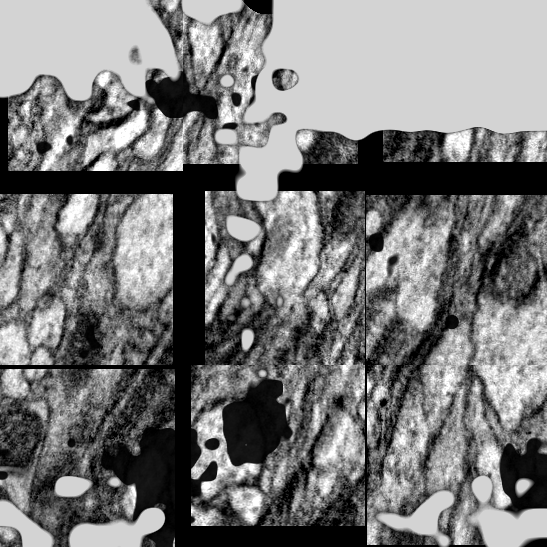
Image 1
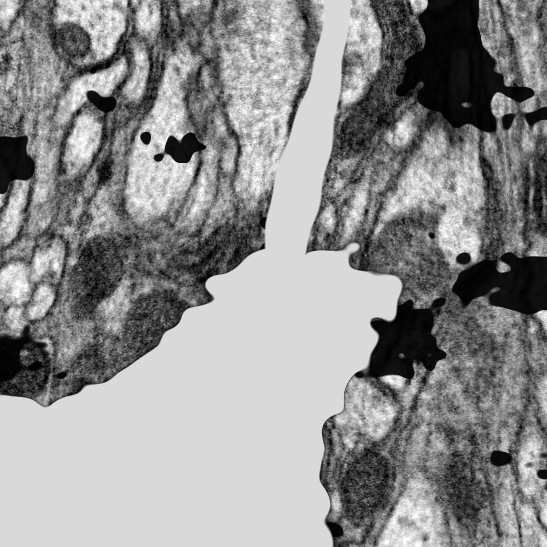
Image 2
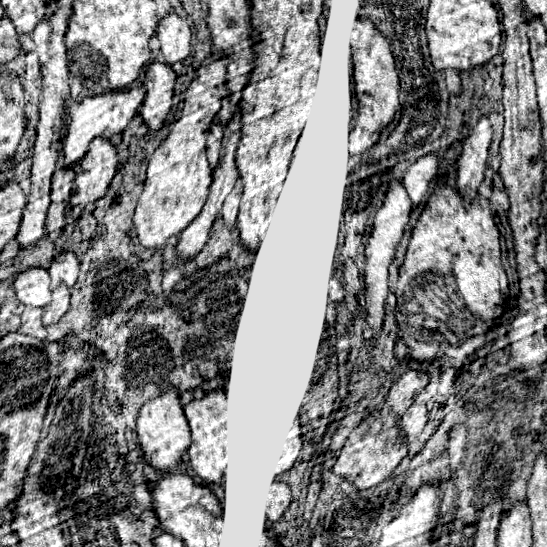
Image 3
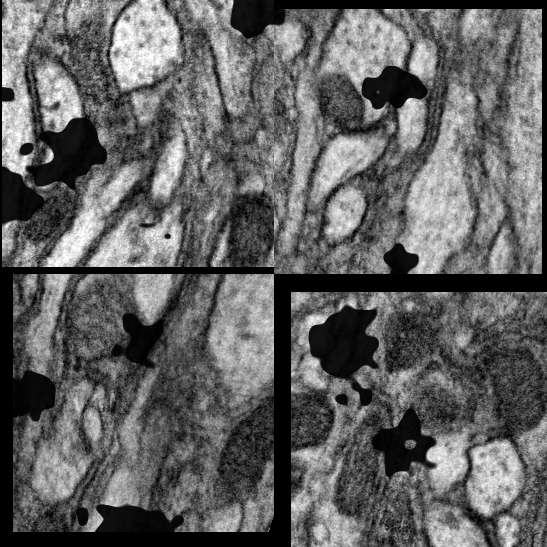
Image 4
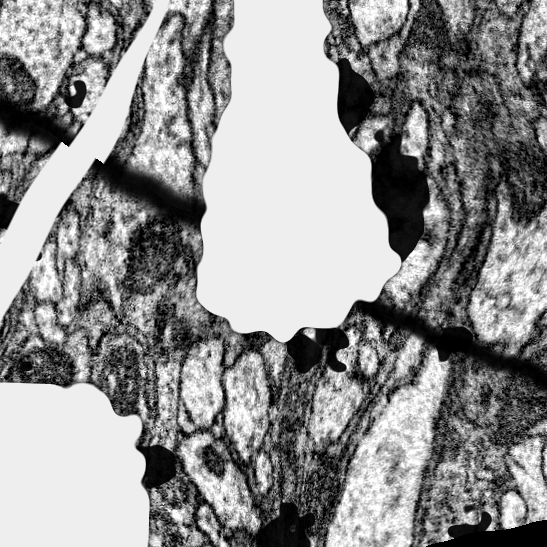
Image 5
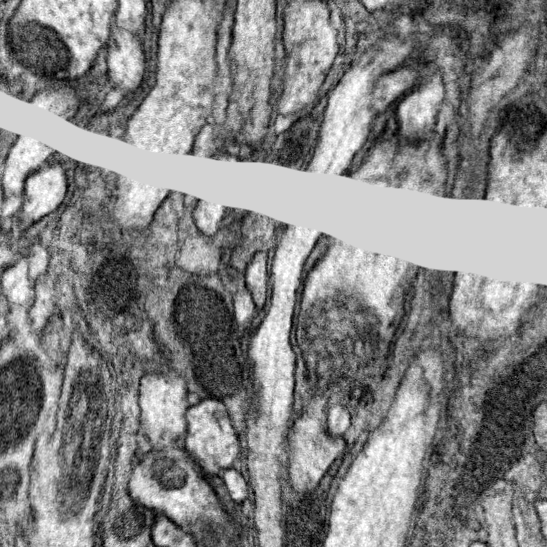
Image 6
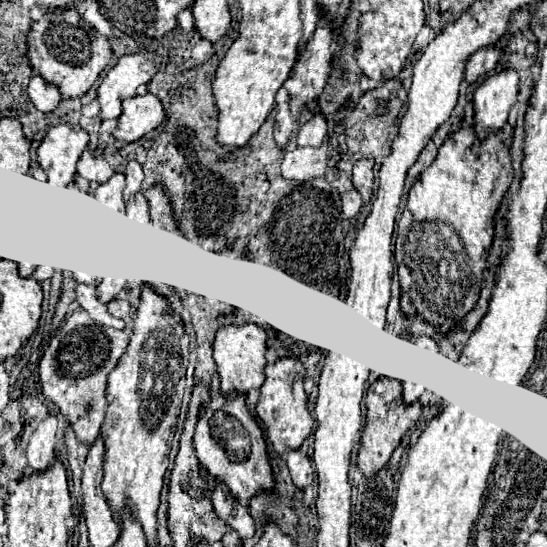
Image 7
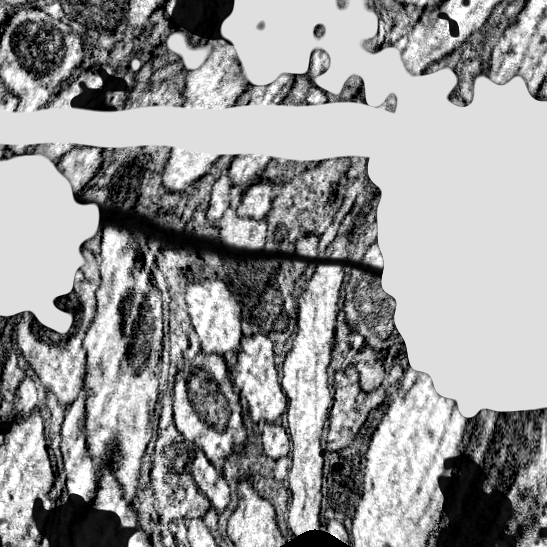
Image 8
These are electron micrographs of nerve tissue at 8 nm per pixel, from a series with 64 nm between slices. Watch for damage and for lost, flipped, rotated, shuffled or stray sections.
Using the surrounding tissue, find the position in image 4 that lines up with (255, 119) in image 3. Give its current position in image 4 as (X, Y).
(513, 146)

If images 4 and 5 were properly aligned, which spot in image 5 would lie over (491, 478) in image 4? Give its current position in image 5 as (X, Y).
(244, 410)

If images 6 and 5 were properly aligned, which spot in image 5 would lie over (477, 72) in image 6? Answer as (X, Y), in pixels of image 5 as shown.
(460, 114)

